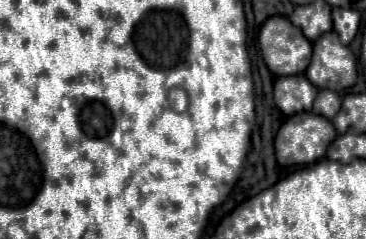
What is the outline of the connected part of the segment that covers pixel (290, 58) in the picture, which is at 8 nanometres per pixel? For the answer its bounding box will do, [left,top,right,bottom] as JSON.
[259,17,311,75]

